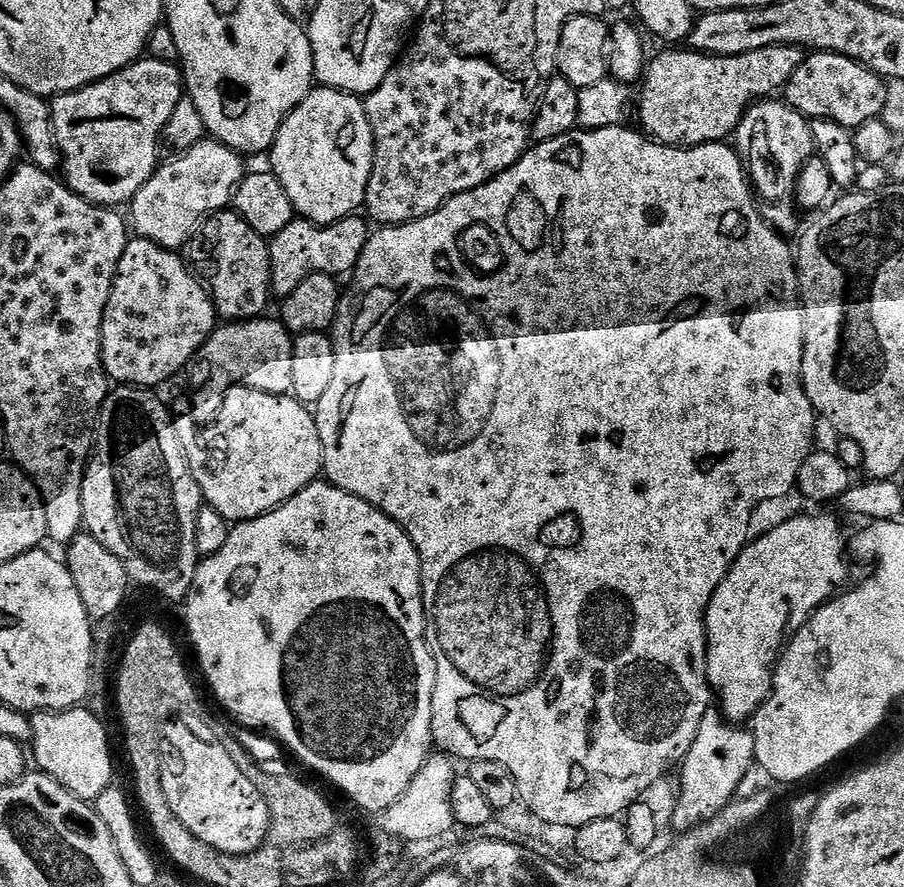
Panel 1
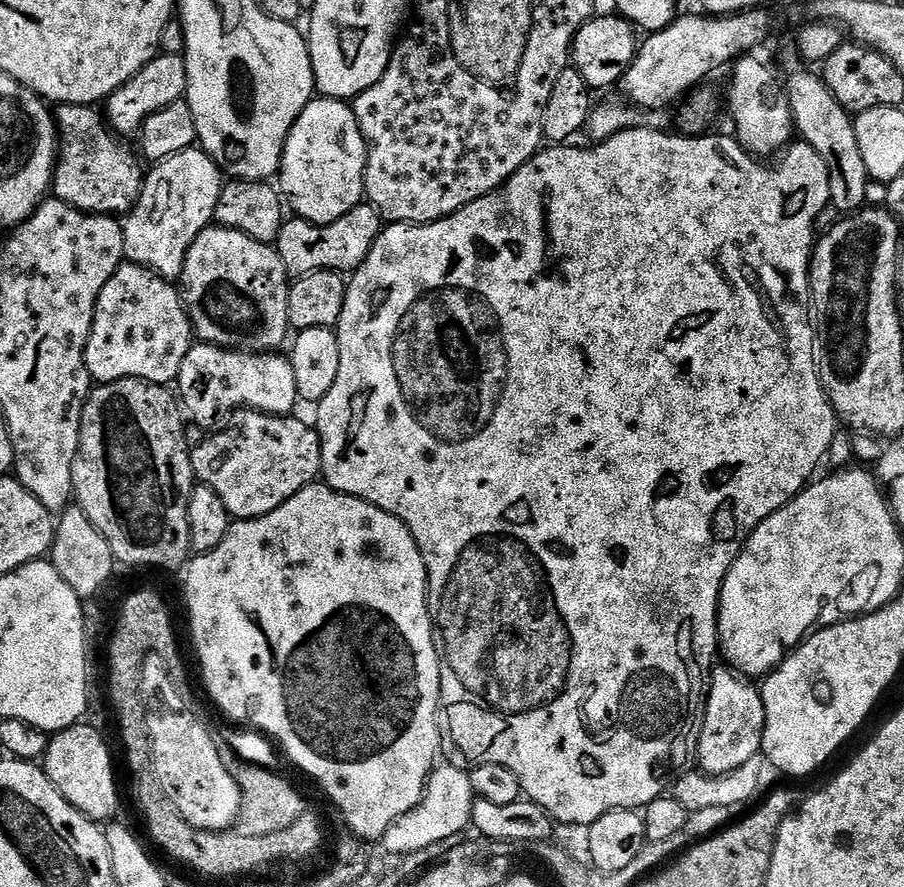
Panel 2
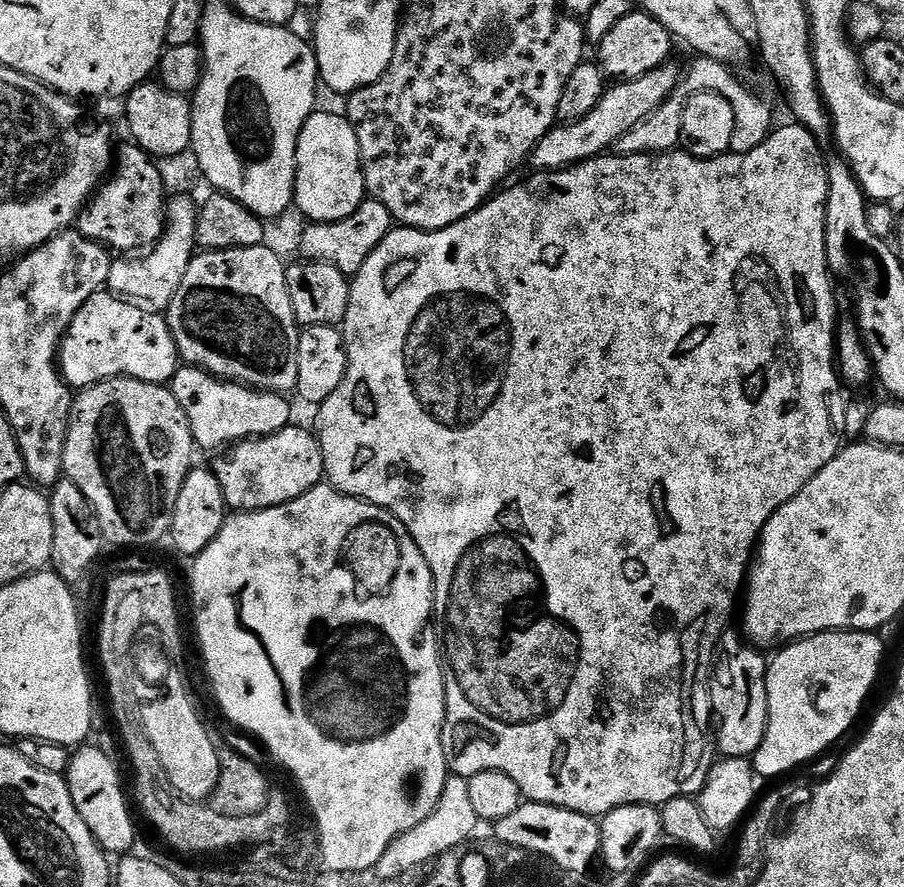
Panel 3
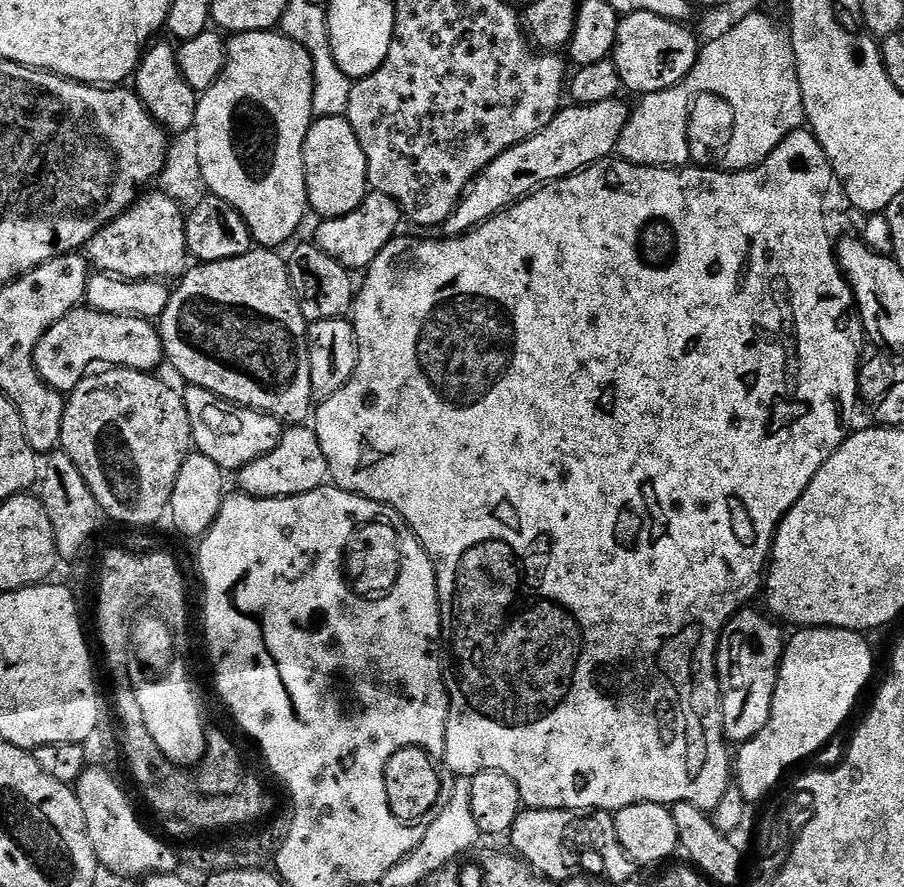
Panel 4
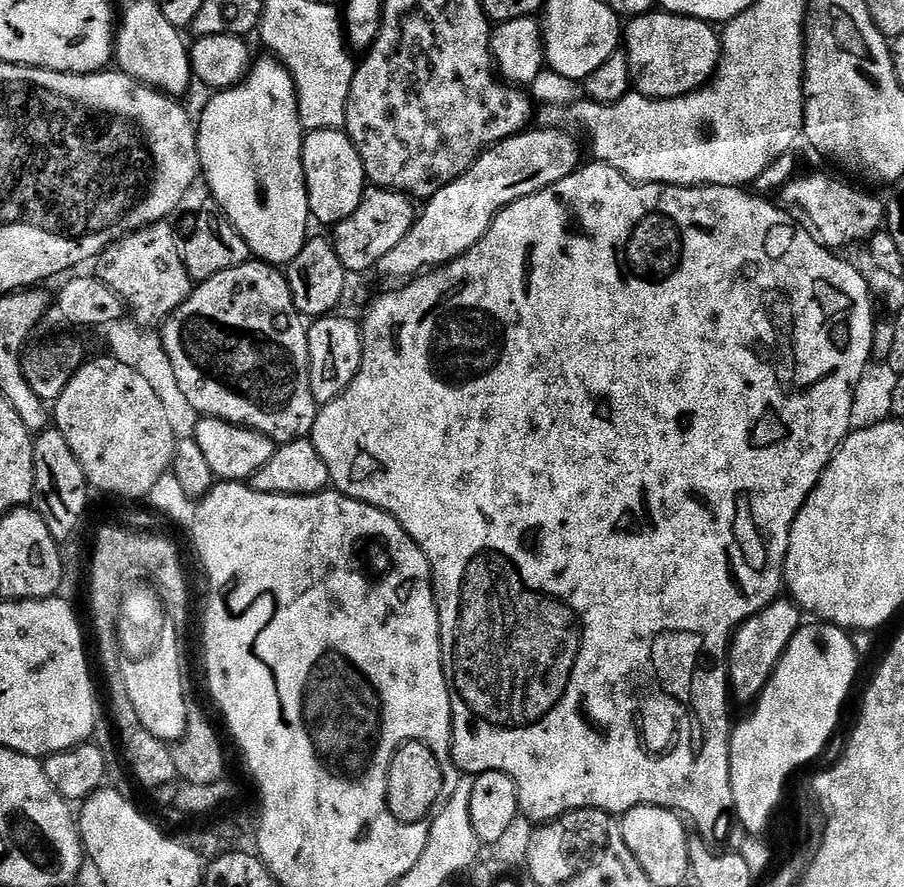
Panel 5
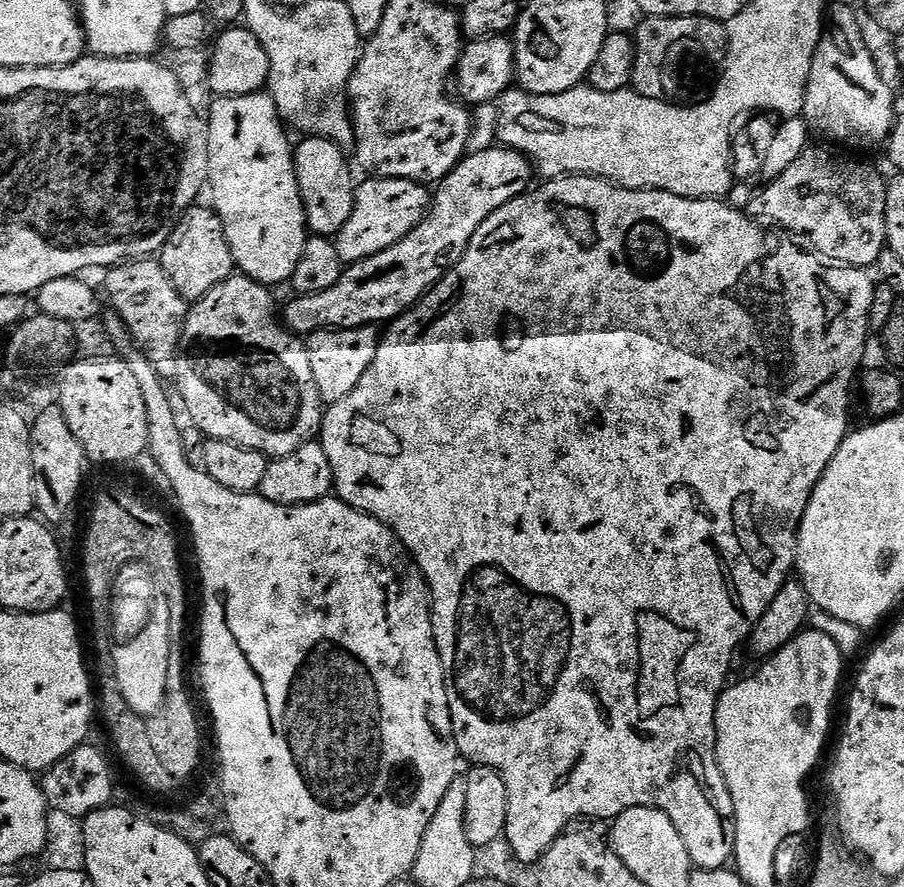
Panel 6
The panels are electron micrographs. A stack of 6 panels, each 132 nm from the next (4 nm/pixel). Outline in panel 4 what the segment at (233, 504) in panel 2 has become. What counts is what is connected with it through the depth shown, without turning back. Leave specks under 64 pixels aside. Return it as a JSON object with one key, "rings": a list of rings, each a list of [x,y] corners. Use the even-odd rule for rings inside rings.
{"rings":[[[304,426],[289,427],[292,429],[289,432],[287,429],[281,435],[274,450],[239,468],[235,476],[243,495],[259,500],[279,500],[282,496],[297,496],[325,487],[329,479],[328,463],[322,454],[316,433],[311,427],[300,427]]]}

